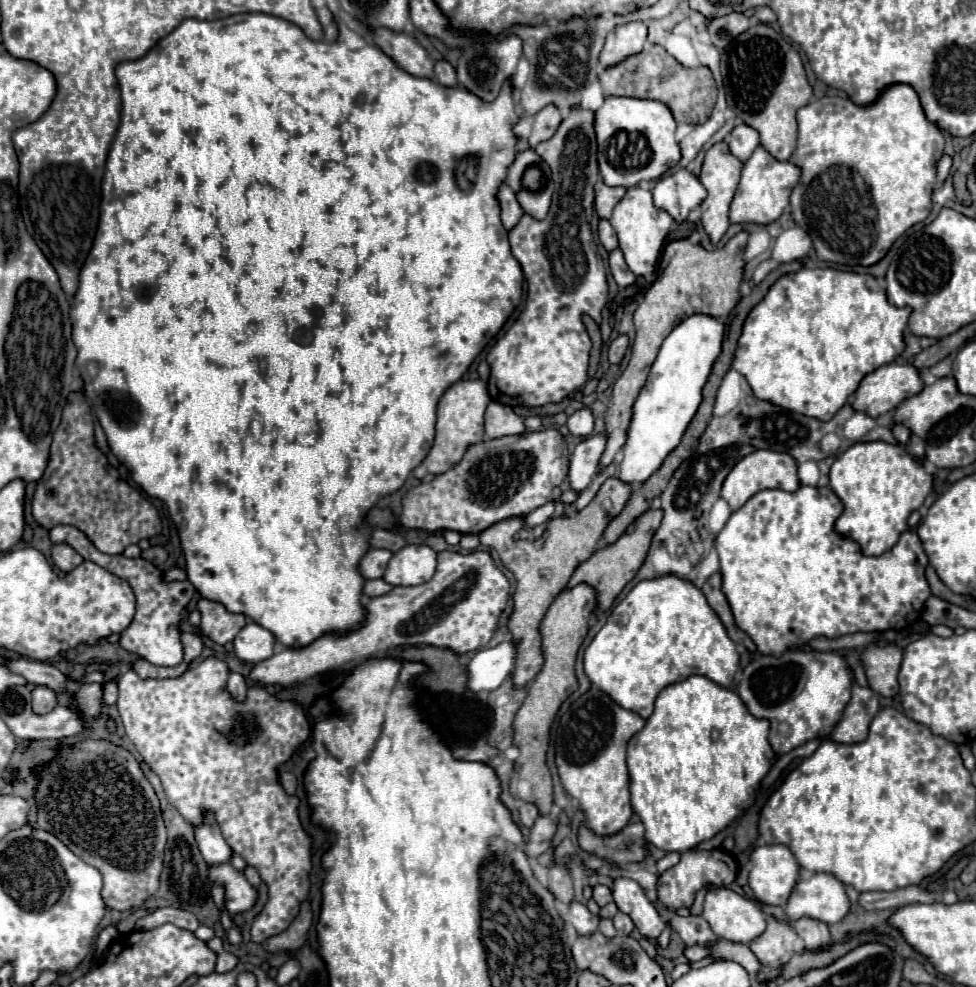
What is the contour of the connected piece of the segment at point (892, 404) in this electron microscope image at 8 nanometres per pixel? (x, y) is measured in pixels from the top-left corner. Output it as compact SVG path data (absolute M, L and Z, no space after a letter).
M886 364L864 376L852 398L852 408L874 418L874 406L880 406L880 416L898 408L906 398L922 390L922 380L912 364Z

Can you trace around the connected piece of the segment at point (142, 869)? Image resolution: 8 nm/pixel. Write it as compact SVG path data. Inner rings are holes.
M84 740L74 748L62 748L62 754L48 768L40 770L38 776L38 828L54 834L78 858L100 870L104 878L102 898L106 906L114 910L130 910L142 906L150 896L154 896L160 886L166 828L162 822L158 798L134 756L106 740Z

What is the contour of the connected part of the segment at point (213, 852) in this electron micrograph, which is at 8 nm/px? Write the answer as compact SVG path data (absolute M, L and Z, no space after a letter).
M204 812L202 822L194 826L194 838L196 838L196 844L202 852L202 858L208 864L214 866L214 864L222 864L222 862L230 860L232 848L226 844L212 812Z

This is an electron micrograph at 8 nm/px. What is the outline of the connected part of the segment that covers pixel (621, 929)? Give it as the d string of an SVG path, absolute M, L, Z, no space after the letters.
M618 912L612 920L614 920L614 928L618 930L618 934L622 934L622 936L630 936L630 932L632 932L634 924L632 924L632 920L630 920L630 916L628 916L628 914Z

